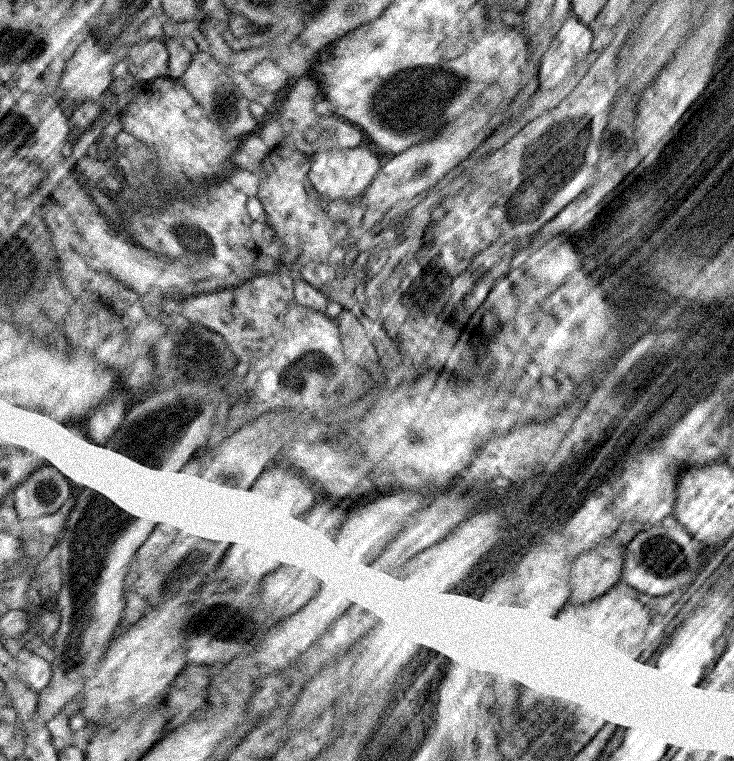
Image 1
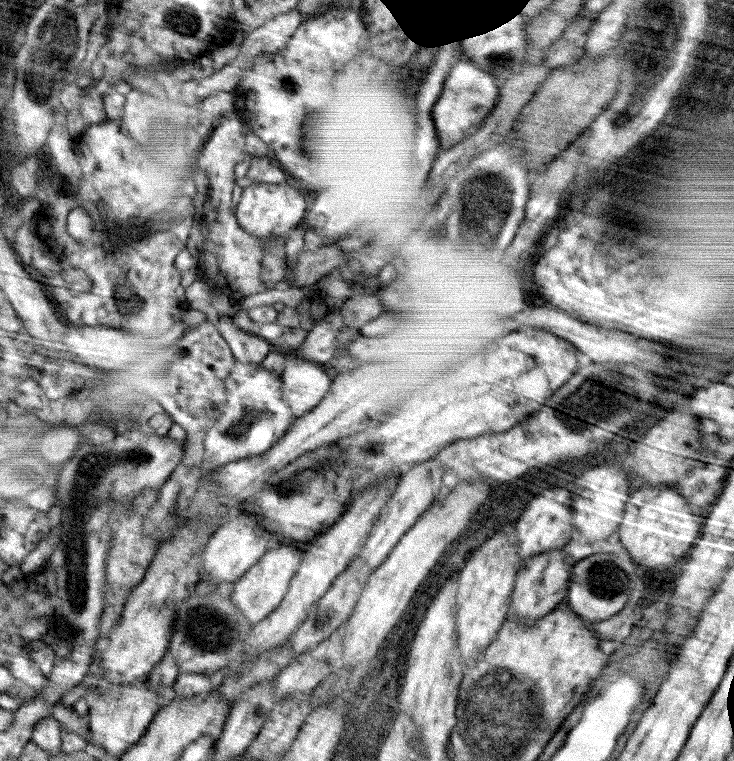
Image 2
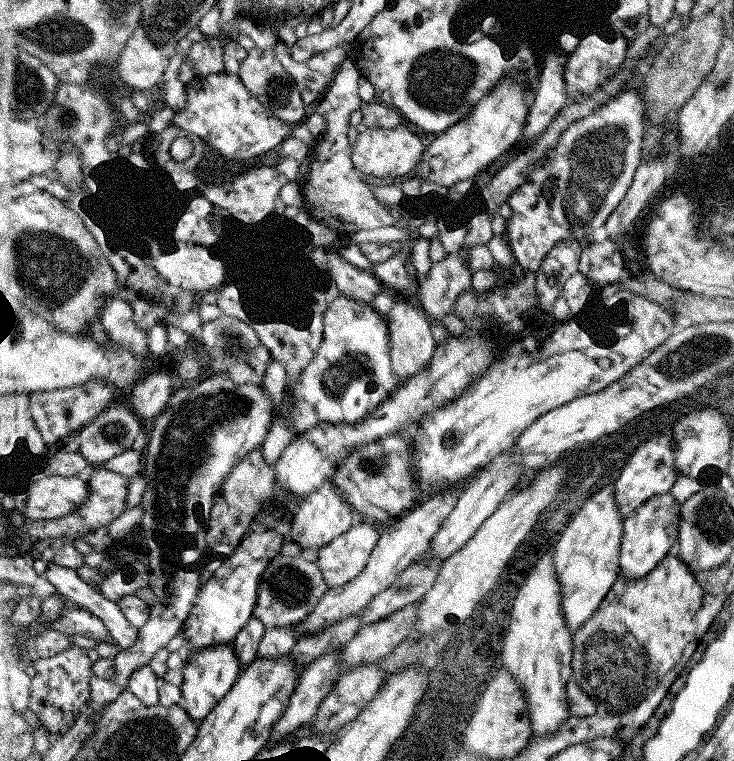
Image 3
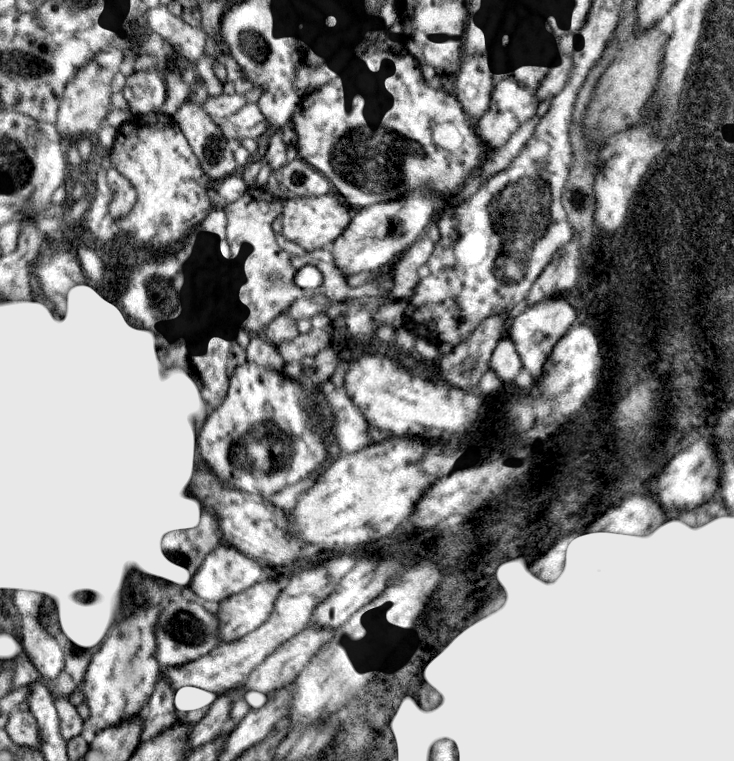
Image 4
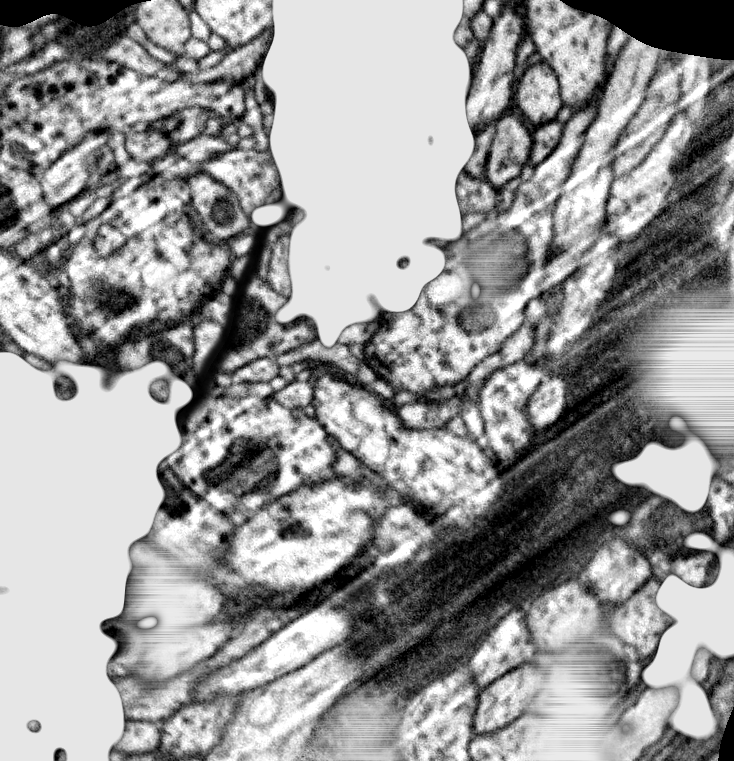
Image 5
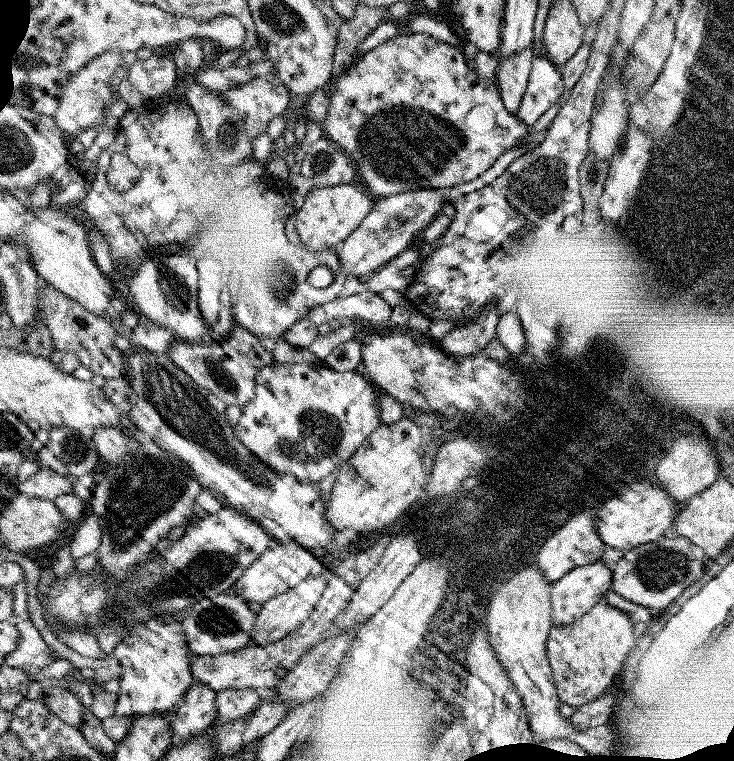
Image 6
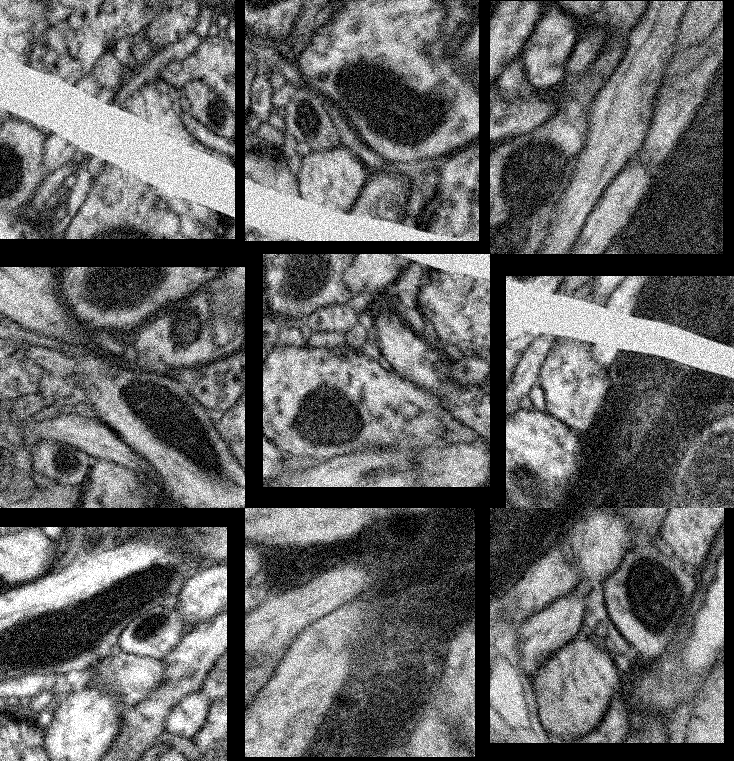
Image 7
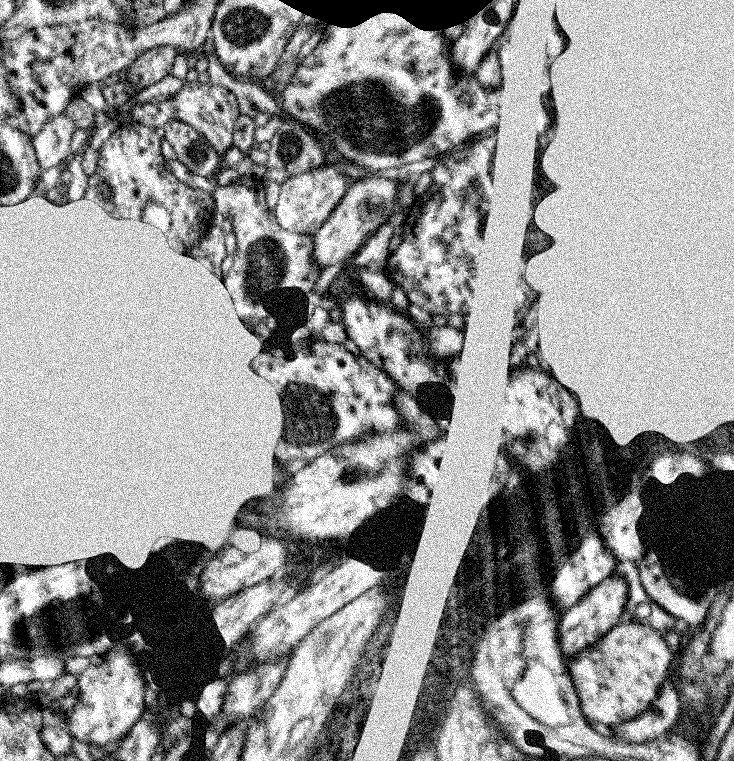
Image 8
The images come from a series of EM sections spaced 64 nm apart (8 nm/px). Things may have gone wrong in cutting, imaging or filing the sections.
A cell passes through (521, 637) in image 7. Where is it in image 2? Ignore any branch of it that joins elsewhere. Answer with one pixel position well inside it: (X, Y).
(543, 585)

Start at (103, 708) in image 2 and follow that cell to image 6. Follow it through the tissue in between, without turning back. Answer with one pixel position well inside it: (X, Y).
(151, 737)

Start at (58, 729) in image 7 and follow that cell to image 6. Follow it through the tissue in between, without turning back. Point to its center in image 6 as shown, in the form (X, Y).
(153, 670)

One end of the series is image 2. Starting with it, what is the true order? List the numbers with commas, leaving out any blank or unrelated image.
2, 3, 1, 4, 6, 5, 8, 7

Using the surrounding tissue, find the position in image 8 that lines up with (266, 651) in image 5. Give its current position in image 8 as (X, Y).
(327, 588)

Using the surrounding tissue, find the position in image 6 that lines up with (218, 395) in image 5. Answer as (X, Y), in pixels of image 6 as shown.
(272, 366)

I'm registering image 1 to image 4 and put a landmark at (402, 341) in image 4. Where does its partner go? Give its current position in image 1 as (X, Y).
(413, 277)

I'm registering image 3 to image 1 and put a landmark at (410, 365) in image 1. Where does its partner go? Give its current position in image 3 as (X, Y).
(468, 364)

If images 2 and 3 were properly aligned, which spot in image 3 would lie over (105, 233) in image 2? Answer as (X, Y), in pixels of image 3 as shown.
(208, 160)

